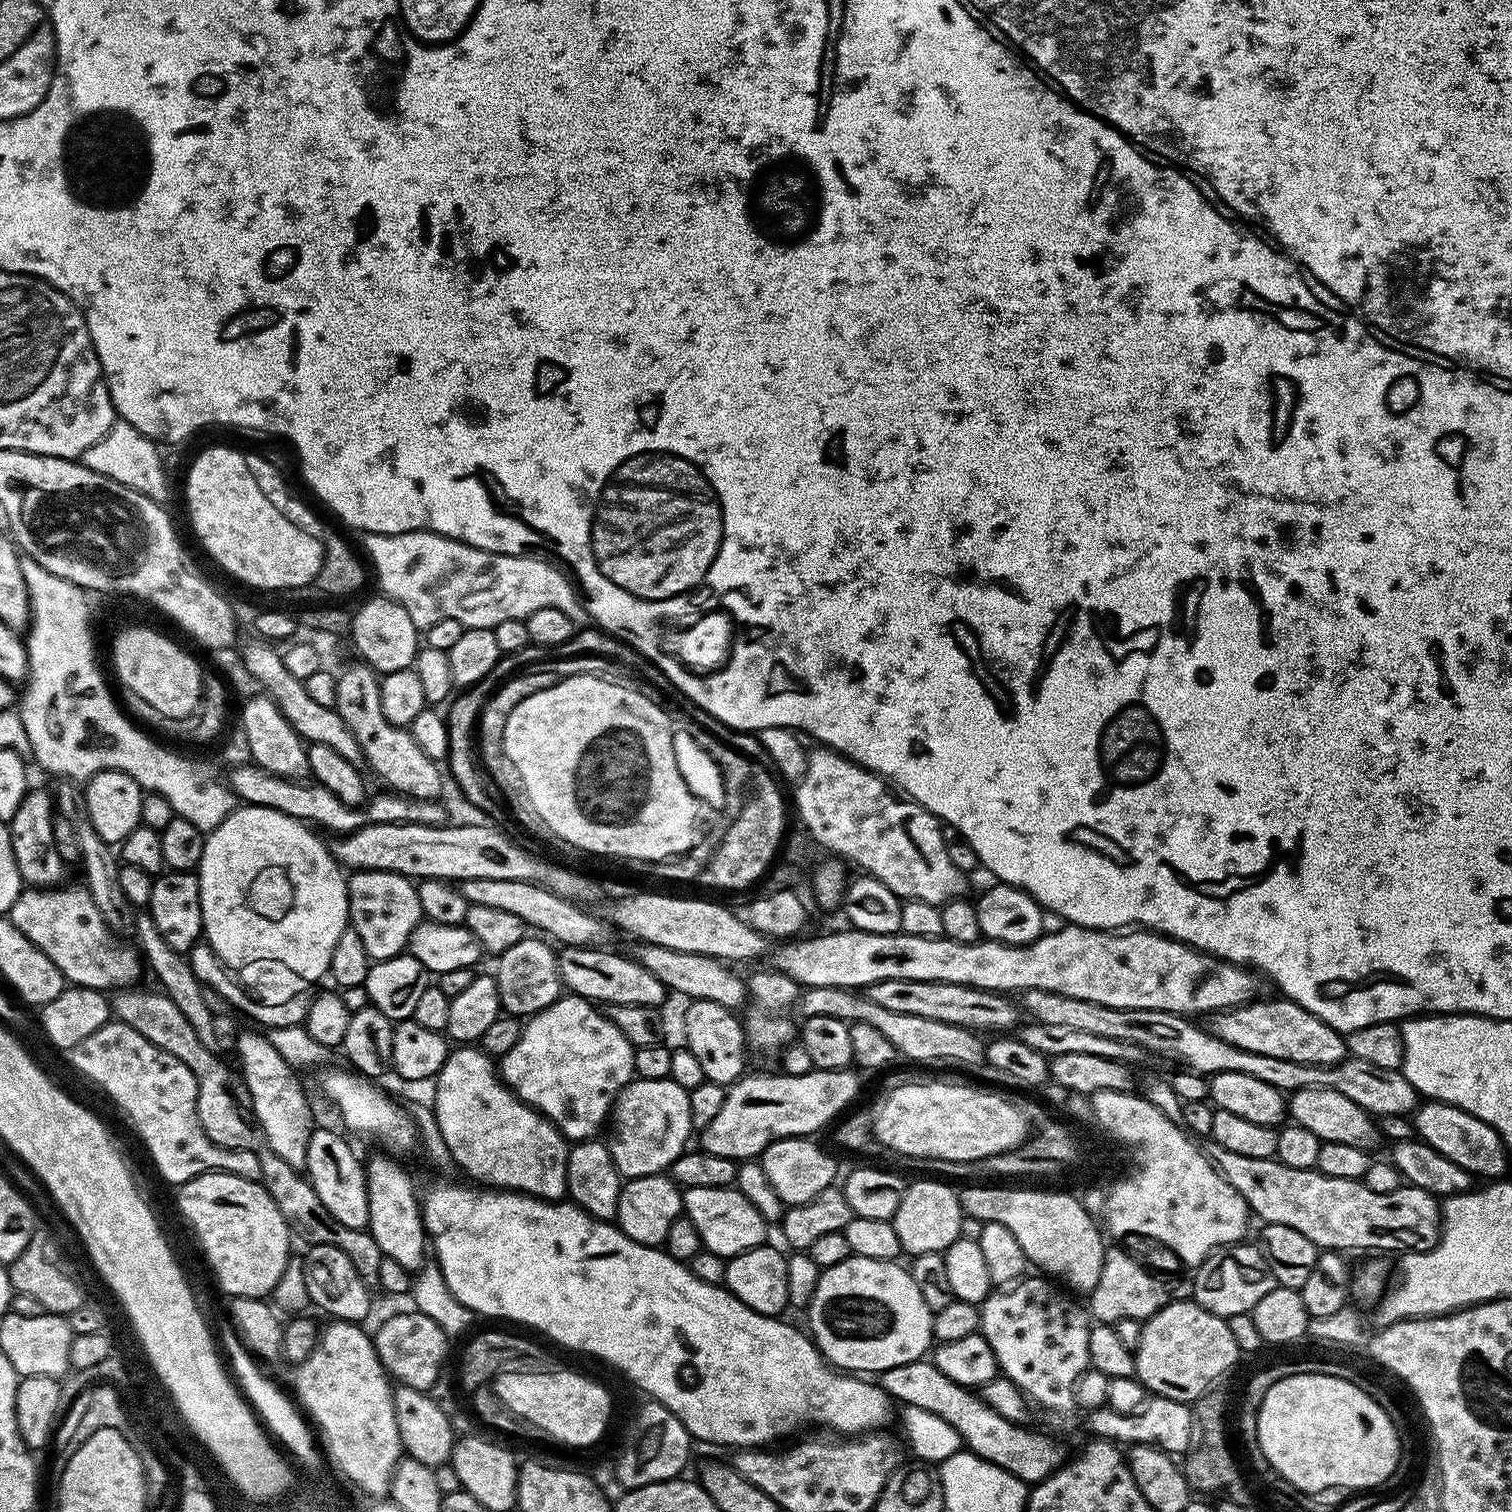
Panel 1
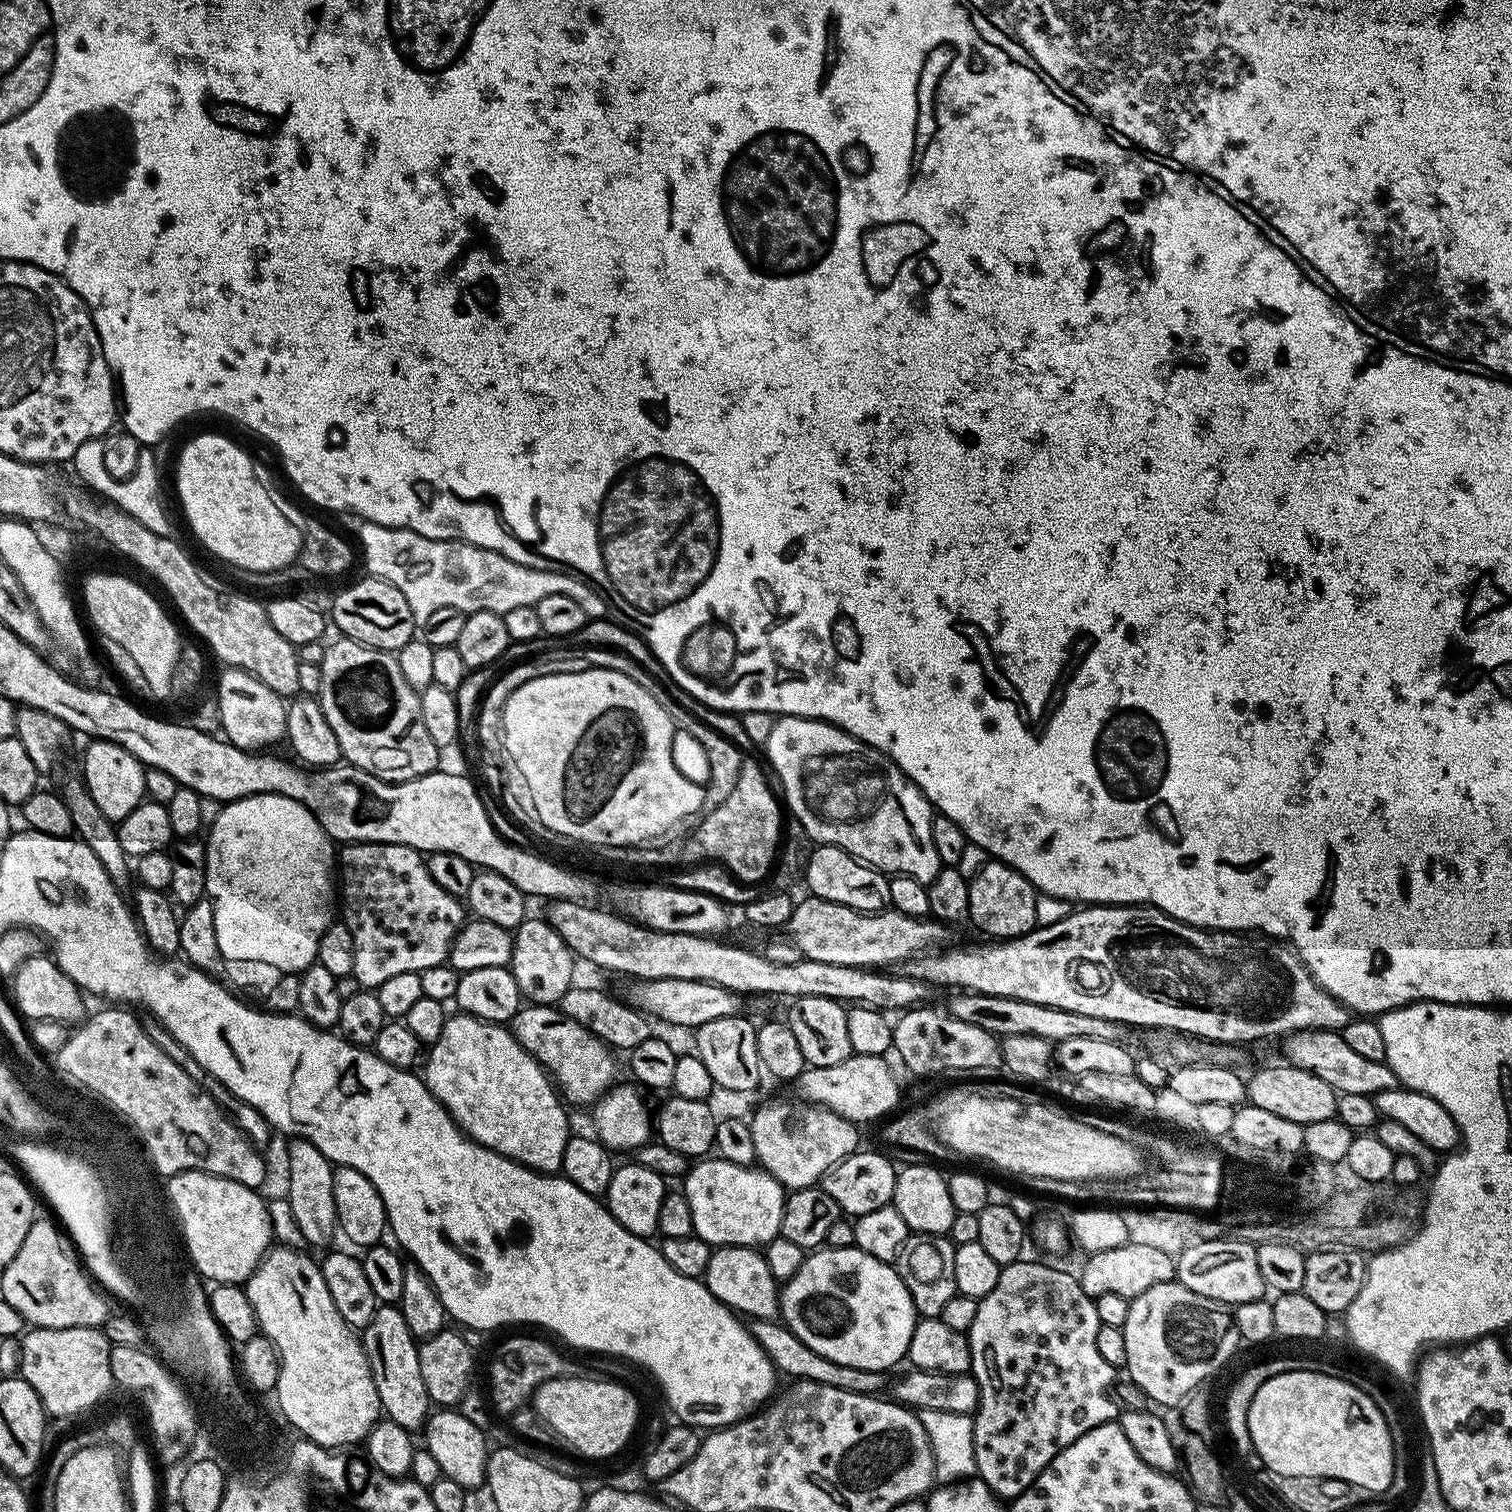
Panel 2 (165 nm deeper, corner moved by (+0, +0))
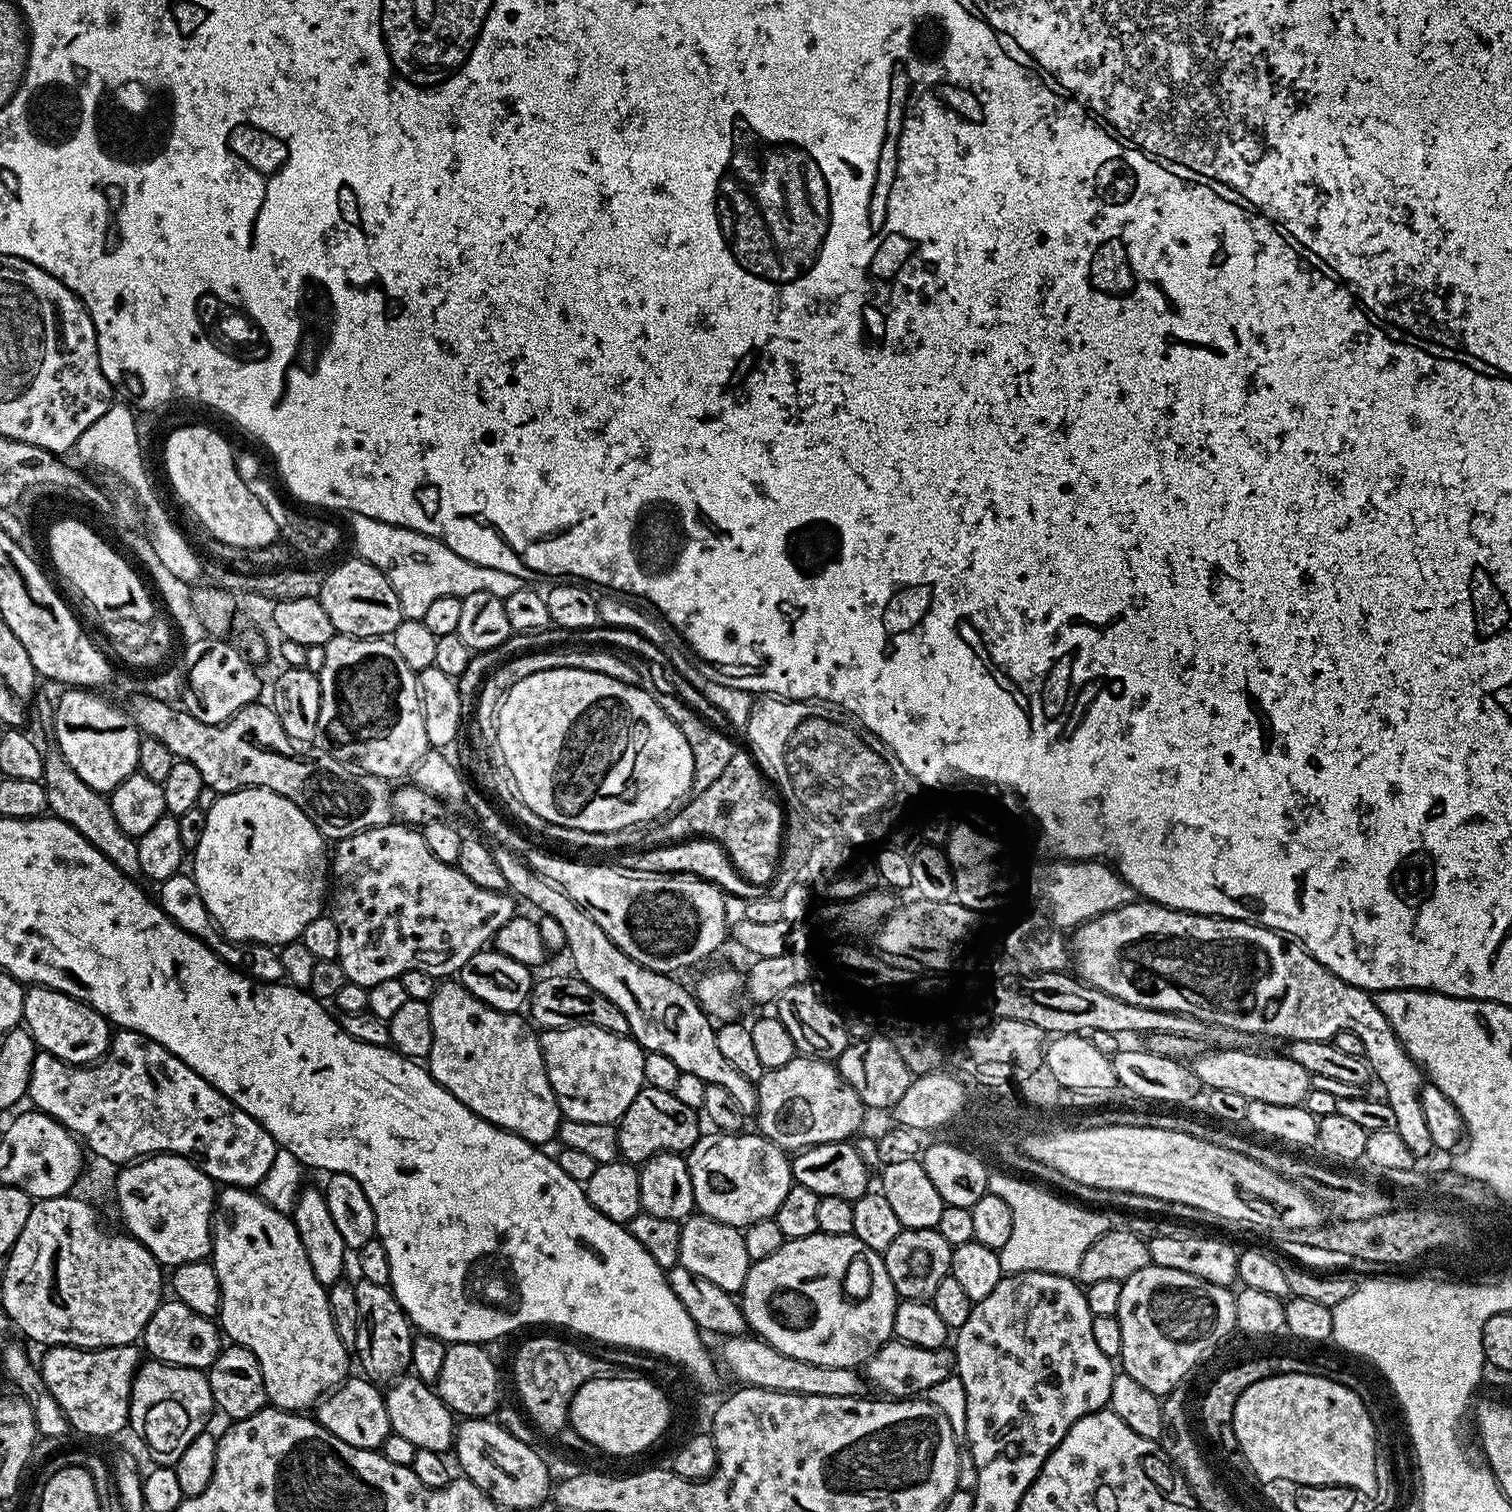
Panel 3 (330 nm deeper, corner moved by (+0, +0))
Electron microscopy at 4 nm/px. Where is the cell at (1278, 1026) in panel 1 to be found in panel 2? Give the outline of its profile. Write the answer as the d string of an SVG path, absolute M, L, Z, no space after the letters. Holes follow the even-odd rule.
M1311 1028L1301 1032L1289 1032L1283 1037L1284 1056L1289 1065L1293 1068L1301 1068L1326 1082L1337 1094L1345 1092L1346 1094L1362 1094L1363 1096L1376 1097L1380 1092L1385 1092L1391 1088L1397 1087L1398 1081L1394 1070L1387 1062L1370 1062L1370 1058L1362 1058L1342 1038L1339 1031L1330 1028Z

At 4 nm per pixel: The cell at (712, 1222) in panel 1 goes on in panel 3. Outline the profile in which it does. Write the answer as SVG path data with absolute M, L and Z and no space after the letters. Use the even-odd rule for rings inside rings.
M715 1130L709 1133L701 1135L700 1141L686 1153L699 1215L741 1230L759 1220L773 1219L794 1183L789 1157L759 1134L748 1136Z

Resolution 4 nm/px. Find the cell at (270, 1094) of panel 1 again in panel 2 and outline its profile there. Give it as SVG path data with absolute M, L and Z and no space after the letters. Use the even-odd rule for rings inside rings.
M293 1139L288 1148L288 1193L286 1199L290 1210L294 1210L294 1222L298 1222L298 1230L302 1230L305 1245L328 1244L332 1235L337 1235L336 1207L334 1206L334 1165L331 1160L314 1146L309 1140Z

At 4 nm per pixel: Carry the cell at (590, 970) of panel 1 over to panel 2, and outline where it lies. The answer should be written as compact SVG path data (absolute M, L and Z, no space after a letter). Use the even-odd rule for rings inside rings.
M658 978L657 980L638 980L631 985L631 1003L641 1012L657 1021L677 1024L680 1028L695 1030L714 1018L730 1018L741 1015L741 997L729 988L717 984L707 984L701 980L683 980L682 978Z

